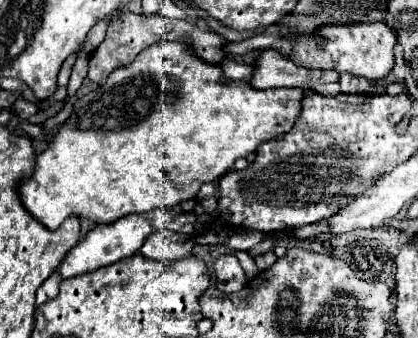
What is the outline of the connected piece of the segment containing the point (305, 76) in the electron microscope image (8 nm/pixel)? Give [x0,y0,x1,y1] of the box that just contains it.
[251,49,339,89]

